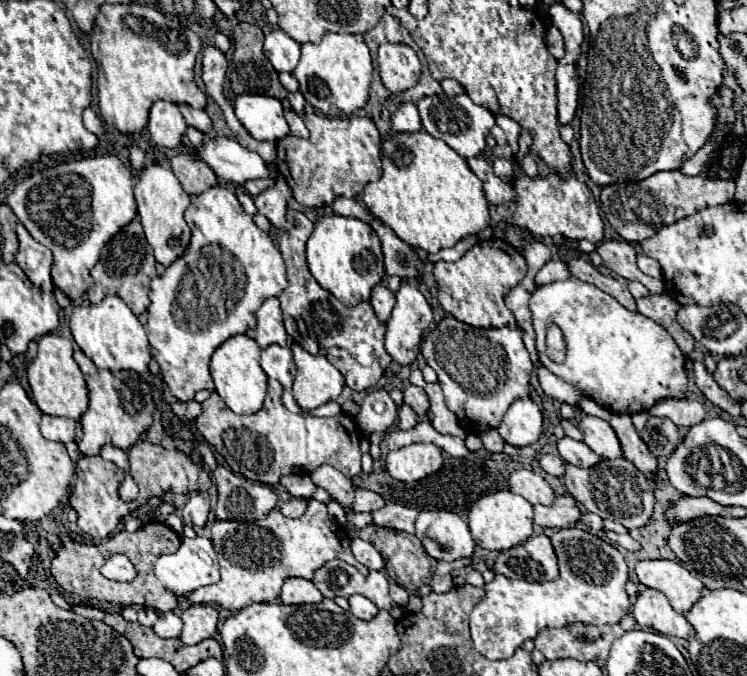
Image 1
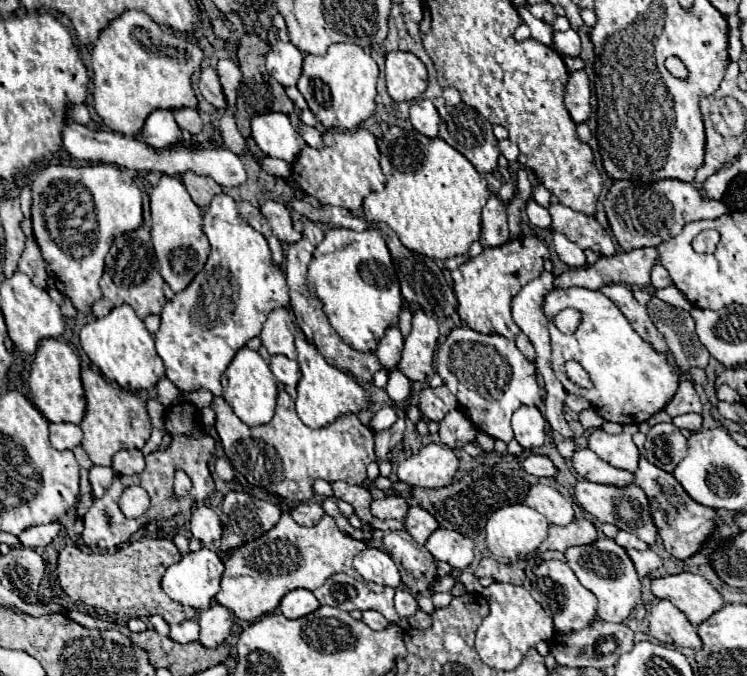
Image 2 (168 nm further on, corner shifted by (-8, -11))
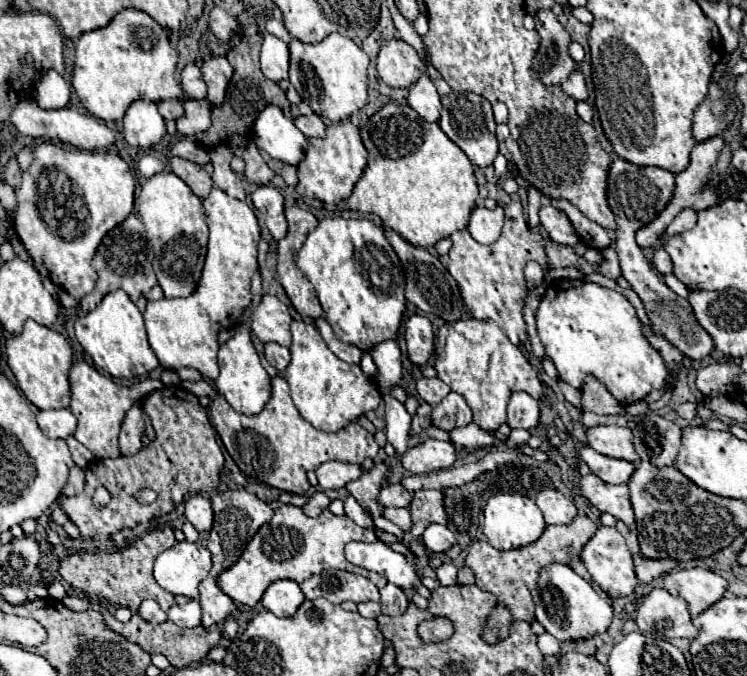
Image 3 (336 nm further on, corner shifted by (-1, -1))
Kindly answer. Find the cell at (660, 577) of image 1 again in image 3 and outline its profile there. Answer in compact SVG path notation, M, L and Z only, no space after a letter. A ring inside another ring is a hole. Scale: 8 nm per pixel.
M682 569L662 577L662 587L670 595L688 601L690 615L700 615L710 605L720 601L728 589L726 579L708 569Z

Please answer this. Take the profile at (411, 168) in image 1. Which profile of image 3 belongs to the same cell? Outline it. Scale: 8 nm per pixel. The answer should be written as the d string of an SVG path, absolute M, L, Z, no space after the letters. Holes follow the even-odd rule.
M388 103L366 121L366 125L360 129L360 135L368 151L368 163L346 201L350 211L378 215L404 241L418 247L436 245L440 239L450 237L454 231L460 231L468 225L478 197L474 167L468 157L464 157L464 153L460 153L460 149L456 149L456 145L452 145L444 133L440 133L440 125L424 121L410 105Z

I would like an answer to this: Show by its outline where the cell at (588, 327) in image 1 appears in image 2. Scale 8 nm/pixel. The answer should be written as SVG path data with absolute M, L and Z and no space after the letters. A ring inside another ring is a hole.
M583 287L551 289L543 299L543 313L549 319L547 329L551 333L551 365L557 379L567 393L577 393L589 399L589 403L593 403L595 411L605 421L613 421L619 425L639 425L659 413L679 389L679 375L675 373L667 355L655 351L649 341L641 339L629 325L625 315L617 309L617 305L601 291ZM567 307L573 307L583 315L579 331L575 331L571 337L563 335L553 325L555 315ZM567 361L577 361L589 373L589 379L593 383L591 389L583 389L567 377Z

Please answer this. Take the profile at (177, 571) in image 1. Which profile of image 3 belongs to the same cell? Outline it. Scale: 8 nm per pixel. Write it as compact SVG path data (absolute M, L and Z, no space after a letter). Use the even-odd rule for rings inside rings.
M182 541L156 557L154 579L162 589L174 595L198 599L198 583L206 579L210 567L206 547Z

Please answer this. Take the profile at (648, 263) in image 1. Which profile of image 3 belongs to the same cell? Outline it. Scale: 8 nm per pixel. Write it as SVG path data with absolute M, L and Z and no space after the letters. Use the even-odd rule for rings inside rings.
M658 247L658 249L656 249L656 253L654 253L654 267L656 267L658 273L662 273L662 275L666 275L666 273L672 271L672 259L668 257L668 253L666 253L664 247Z

